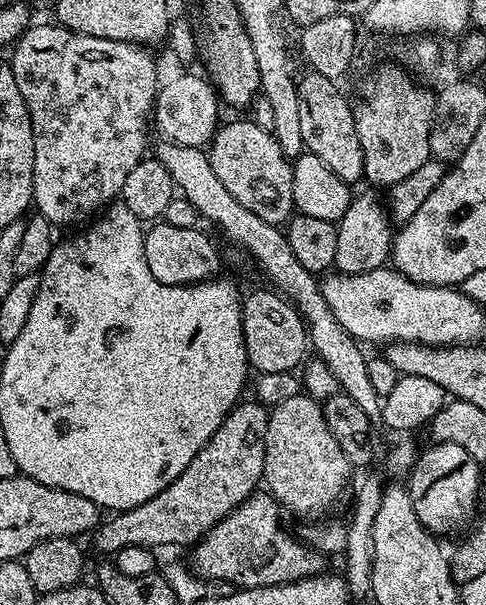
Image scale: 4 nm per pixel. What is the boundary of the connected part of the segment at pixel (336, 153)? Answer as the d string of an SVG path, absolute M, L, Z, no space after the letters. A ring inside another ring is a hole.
M305 72L305 76L299 78L298 84L298 100L300 101L300 133L303 148L311 155L320 158L324 165L328 165L328 169L332 173L336 173L341 180L351 185L357 184L364 177L363 173L363 147L360 145L358 127L355 125L355 110L349 105L347 99L338 89L339 84L330 78L324 77L322 74L314 72Z

